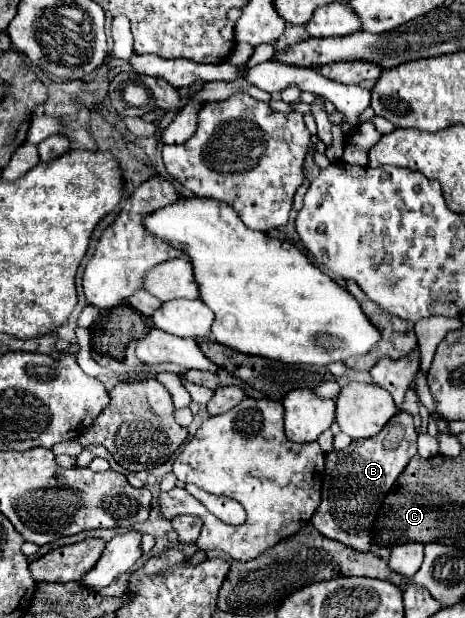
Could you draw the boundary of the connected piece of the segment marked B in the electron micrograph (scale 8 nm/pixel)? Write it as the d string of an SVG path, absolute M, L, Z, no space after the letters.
M398 410L376 436L366 440L352 440L348 448L340 452L328 452L322 480L322 502L312 516L316 530L322 536L342 542L350 548L370 550L370 526L374 522L376 510L380 508L374 504L384 500L398 474L416 454L416 436L418 434L412 416L404 410Z

